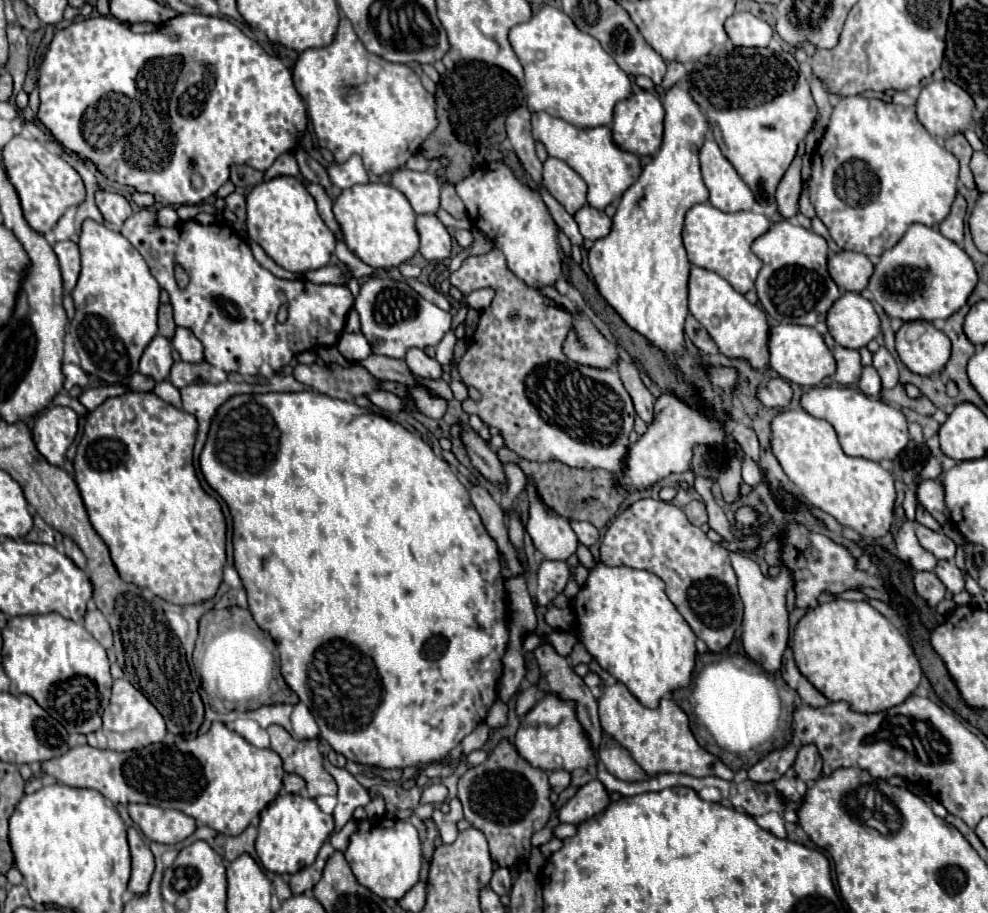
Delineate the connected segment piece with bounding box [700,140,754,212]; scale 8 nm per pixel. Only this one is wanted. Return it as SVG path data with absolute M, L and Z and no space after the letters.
M706 140L700 148L700 168L706 188L710 190L708 202L722 212L750 210L754 196L746 182L738 176L734 166L722 156L714 140Z

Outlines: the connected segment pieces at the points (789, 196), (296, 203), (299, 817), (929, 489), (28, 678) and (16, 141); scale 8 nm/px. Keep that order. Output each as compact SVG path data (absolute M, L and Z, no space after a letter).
M796 156L776 190L778 210L784 218L792 218L798 212L798 198L800 198L800 190L802 190L800 168L802 168L802 160L800 160L800 156Z
M278 176L266 180L246 196L248 236L258 242L264 252L284 270L294 274L304 274L318 270L330 262L336 246L334 234L322 222L314 198L308 194L304 184L292 176Z
M284 794L272 800L260 814L256 852L266 870L276 874L294 874L316 860L320 846L332 834L332 830L332 814L322 812L312 798L304 798L300 794Z
M938 478L936 480L918 482L916 500L918 500L918 504L922 504L938 520L938 524L944 526L946 522L950 522L948 508L944 504L944 488L942 488Z
M60 614L44 616L12 616L2 630L2 666L10 678L10 694L32 696L52 718L56 718L70 734L90 734L102 726L102 712L110 700L112 676L106 650L100 642L78 622L66 620Z
M14 136L2 148L2 160L8 178L20 196L26 222L40 234L50 232L66 208L78 206L84 200L84 184L80 174L62 156L46 150L38 140Z

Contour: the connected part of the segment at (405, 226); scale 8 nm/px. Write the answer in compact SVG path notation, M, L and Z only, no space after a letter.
M364 184L342 190L334 198L334 218L342 230L348 250L372 268L390 268L408 262L418 252L416 212L406 196L390 184Z

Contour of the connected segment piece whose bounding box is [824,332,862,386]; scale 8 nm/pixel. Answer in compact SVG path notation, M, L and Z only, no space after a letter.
M828 332L824 334L824 340L826 340L826 346L830 348L830 352L834 354L836 364L838 364L838 368L836 368L836 372L834 372L834 380L836 380L838 384L844 384L844 386L848 386L848 384L858 384L860 372L862 372L862 364L860 364L860 354L858 354L858 350L850 350L850 348L838 346Z

